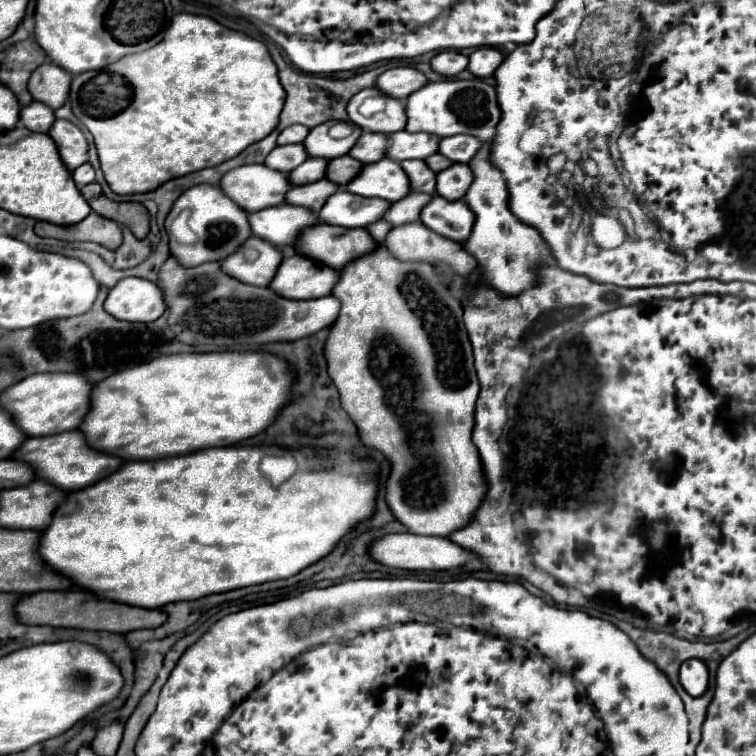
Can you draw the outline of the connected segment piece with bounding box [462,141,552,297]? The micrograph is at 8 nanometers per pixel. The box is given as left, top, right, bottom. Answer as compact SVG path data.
M484 141L484 147L478 149L468 165L474 173L474 183L470 185L464 201L476 215L476 221L472 227L472 235L462 243L462 247L476 259L480 283L498 291L502 297L516 297L540 283L538 269L548 265L548 261L552 259L552 251L534 227L524 225L522 221L518 221L518 217L512 215L504 175L498 167L490 163L490 141Z

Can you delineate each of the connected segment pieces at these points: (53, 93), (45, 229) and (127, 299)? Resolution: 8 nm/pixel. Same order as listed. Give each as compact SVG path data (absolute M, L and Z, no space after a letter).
M44 63L32 73L28 89L36 101L42 101L52 109L58 109L64 105L68 97L72 77L74 75L68 73L66 69L54 63Z
M90 213L78 225L54 225L46 221L36 221L34 227L40 237L54 237L60 241L94 241L108 249L118 249L122 243L120 225L112 219L100 217L98 213Z
M130 277L122 279L108 291L104 309L120 321L152 323L164 313L166 305L156 283Z

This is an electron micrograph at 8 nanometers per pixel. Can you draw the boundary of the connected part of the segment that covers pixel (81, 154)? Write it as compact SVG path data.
M58 119L50 129L50 137L56 141L60 157L70 171L88 161L86 137L74 123Z

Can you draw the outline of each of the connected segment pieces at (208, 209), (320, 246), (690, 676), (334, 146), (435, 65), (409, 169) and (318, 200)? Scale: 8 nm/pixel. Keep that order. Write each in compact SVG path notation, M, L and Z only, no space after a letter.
M194 185L192 189L184 191L172 211L168 213L166 221L172 221L182 209L190 209L190 227L196 229L198 243L196 245L180 245L174 239L170 241L170 253L178 257L178 263L186 267L196 267L206 261L222 261L230 253L234 253L248 237L250 237L250 225L248 225L248 213L242 211L232 199L228 199L220 187L216 185Z
M326 223L306 229L294 247L298 255L310 257L322 265L330 265L336 271L372 249L376 249L376 243L366 229L338 229Z
M690 659L680 665L680 683L688 695L700 697L708 687L708 669L702 661Z
M330 121L328 123L322 123L322 125L314 127L308 133L308 137L304 141L304 149L306 149L306 155L308 157L322 157L322 159L342 157L342 155L346 155L354 147L356 139L362 135L362 129L354 127L354 131L348 137L344 137L344 139L332 139L328 135L330 125L332 125Z
M442 51L442 53L434 55L430 61L432 71L436 71L438 75L444 75L444 77L458 75L460 71L466 69L466 65L468 65L468 57L464 57L458 51Z
M402 161L402 169L406 171L410 179L410 189L418 193L430 193L434 195L436 189L436 173L428 169L424 161Z
M320 179L316 183L300 185L300 187L290 187L290 193L286 193L286 203L288 205L306 205L312 213L318 213L326 199L336 193L340 187L334 185L328 179Z

